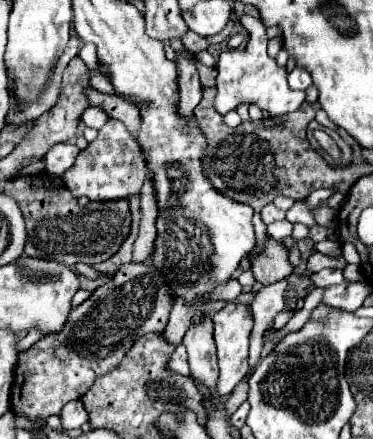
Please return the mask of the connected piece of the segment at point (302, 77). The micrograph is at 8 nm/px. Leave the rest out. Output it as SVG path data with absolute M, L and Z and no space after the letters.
M296 67L296 69L288 75L288 85L290 85L292 89L302 89L302 91L306 91L306 89L312 85L312 77L310 77L310 73L308 73L306 69Z

